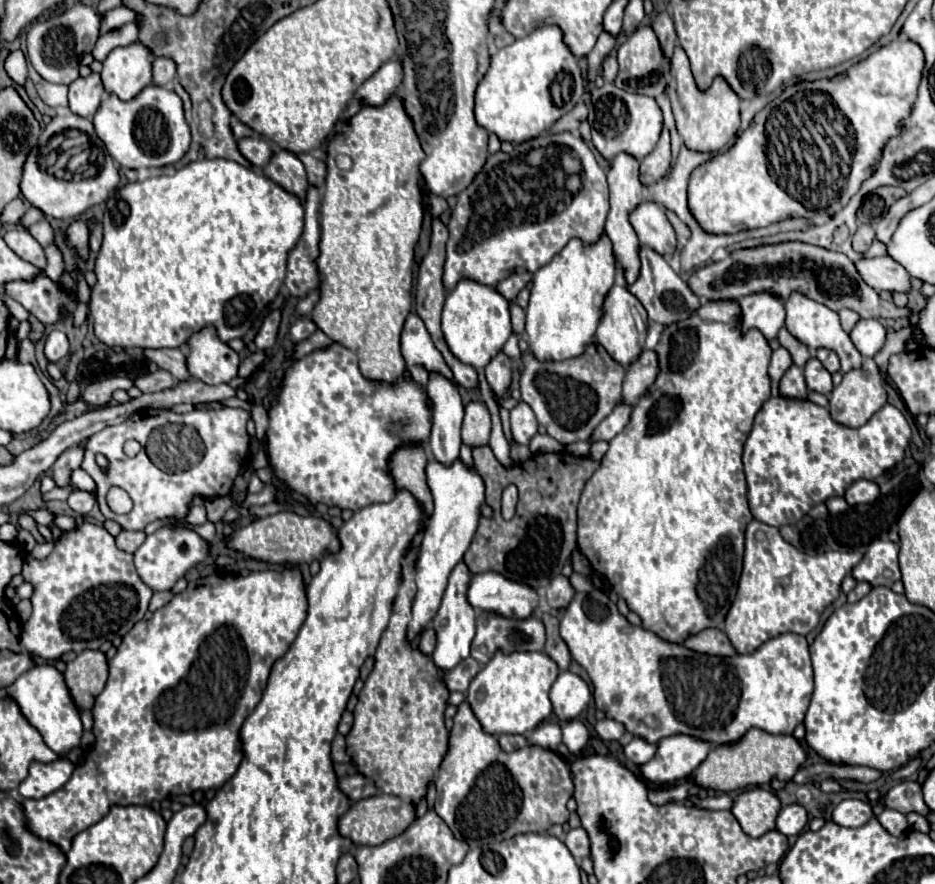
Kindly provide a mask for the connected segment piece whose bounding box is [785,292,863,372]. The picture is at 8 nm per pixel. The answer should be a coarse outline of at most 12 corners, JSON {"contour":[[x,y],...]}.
{"contour":[[791,292],[787,330],[809,346],[835,350],[841,370],[861,368],[863,356],[841,328],[839,314]]}

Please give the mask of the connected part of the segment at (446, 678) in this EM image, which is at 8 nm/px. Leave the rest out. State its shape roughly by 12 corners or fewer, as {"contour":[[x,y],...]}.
{"contour":[[469,656],[441,682],[449,692],[467,692],[481,664]]}

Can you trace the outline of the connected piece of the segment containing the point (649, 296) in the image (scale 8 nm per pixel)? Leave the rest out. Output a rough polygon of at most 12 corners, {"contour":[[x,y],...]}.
{"contour":[[653,248],[627,286],[659,324],[689,318],[699,298]]}

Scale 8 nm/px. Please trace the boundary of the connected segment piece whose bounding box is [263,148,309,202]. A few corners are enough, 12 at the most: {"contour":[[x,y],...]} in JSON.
{"contour":[[275,148],[263,174],[305,202],[305,168],[295,154]]}

